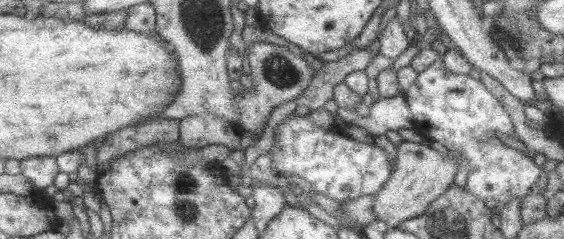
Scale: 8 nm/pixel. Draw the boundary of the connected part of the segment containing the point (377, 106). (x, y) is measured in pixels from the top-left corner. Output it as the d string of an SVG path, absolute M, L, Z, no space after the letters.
M401 94L378 98L369 106L368 116L338 108L338 124L355 124L373 135L384 134L388 130L413 128L413 120L405 97Z

